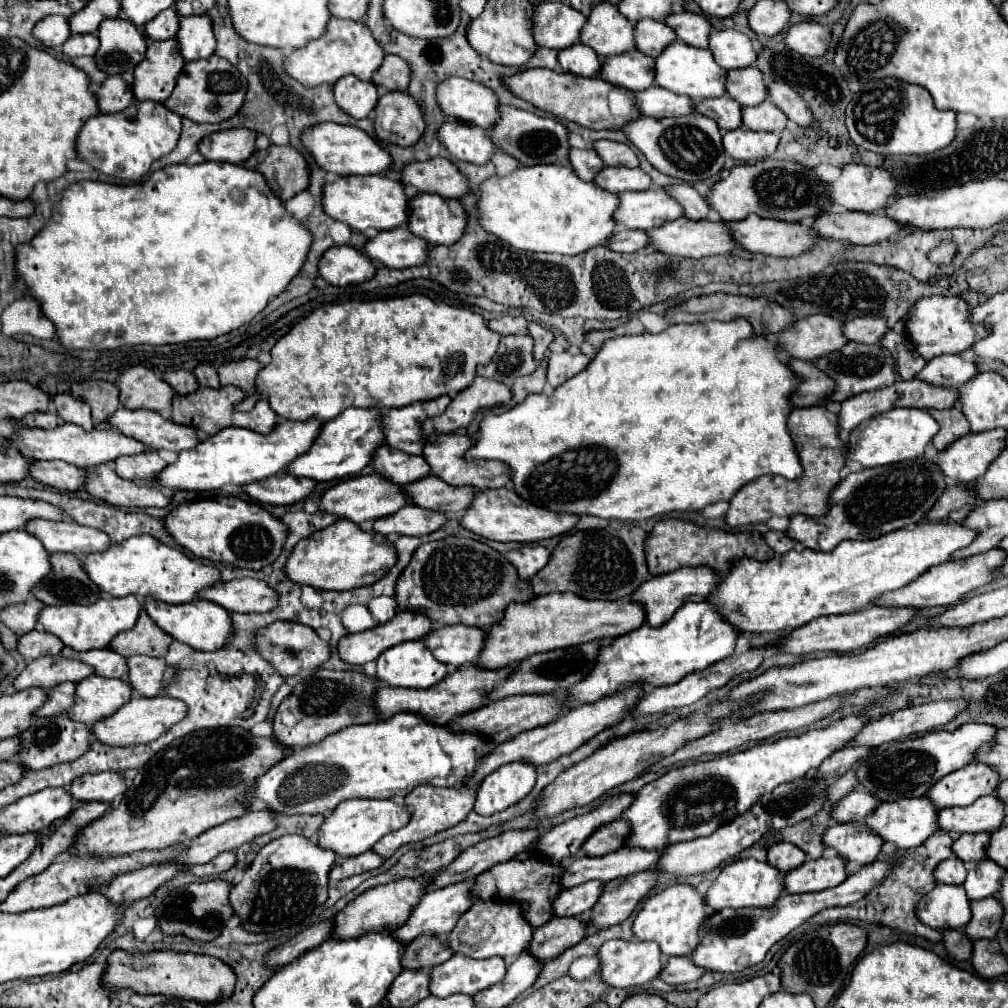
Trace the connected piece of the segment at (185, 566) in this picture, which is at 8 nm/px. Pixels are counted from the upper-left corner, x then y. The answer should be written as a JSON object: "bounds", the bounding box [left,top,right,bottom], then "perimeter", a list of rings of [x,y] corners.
{"bounds":[82,534,220,604],"perimeter":[[[146,534],[128,538],[120,544],[110,544],[110,548],[104,552],[88,554],[82,560],[82,568],[90,576],[90,580],[110,596],[152,596],[154,600],[166,604],[192,602],[200,590],[220,582],[220,574],[216,574],[216,568],[202,564],[200,560],[192,560],[176,548],[162,546],[156,538],[148,538]]]}

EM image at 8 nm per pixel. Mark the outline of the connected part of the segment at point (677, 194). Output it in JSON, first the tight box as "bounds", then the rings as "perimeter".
{"bounds":[666,184,708,220],"perimeter":[[[678,184],[678,186],[668,186],[666,188],[678,202],[682,202],[684,212],[690,220],[704,220],[708,216],[708,202],[706,198],[690,184]]]}

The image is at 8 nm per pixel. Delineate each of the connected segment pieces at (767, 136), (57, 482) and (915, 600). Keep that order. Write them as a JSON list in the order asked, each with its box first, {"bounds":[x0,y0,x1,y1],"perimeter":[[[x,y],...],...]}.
[{"bounds":[724,126,780,162],"perimeter":[[[740,126],[724,134],[724,148],[726,154],[732,158],[752,162],[772,156],[778,146],[778,140],[780,136],[776,132],[754,132],[750,128]]]},{"bounds":[28,460,84,492],"perimeter":[[[32,460],[28,464],[28,474],[32,480],[52,486],[56,490],[76,492],[84,486],[84,470],[76,466],[68,466],[66,462],[50,462],[50,460]]]},{"bounds":[874,550,1006,608],"perimeter":[[[988,550],[984,554],[960,560],[960,562],[944,562],[940,566],[932,566],[932,570],[928,570],[926,574],[922,574],[920,578],[916,578],[916,582],[910,582],[908,586],[900,588],[900,590],[892,590],[892,594],[884,594],[880,598],[874,600],[876,606],[882,608],[934,608],[934,606],[952,606],[956,604],[966,592],[980,588],[992,580],[998,578],[996,568],[1004,562],[1006,554],[1004,550]]]}]

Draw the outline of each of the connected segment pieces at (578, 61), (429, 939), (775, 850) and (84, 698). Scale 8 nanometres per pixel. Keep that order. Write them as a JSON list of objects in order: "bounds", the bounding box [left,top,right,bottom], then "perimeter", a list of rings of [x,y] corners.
[{"bounds":[558,42,602,78],"perimeter":[[[582,42],[560,50],[558,62],[560,62],[564,72],[580,74],[580,76],[588,76],[588,78],[598,76],[600,70],[602,70],[600,56],[592,48],[588,48],[586,44],[582,44]]]},{"bounds":[402,936,454,970],"perimeter":[[[420,936],[406,946],[402,956],[402,966],[408,970],[418,970],[418,968],[430,970],[452,956],[454,956],[452,948],[444,946],[444,942],[438,936]]]},{"bounds":[768,842,806,874],"perimeter":[[[778,842],[768,850],[768,864],[776,866],[784,874],[798,868],[806,860],[806,852],[790,842]]]},{"bounds":[64,674,132,726],"perimeter":[[[92,674],[76,684],[74,704],[64,714],[76,722],[92,726],[100,718],[114,714],[130,698],[132,686],[128,686],[128,682]]]}]

